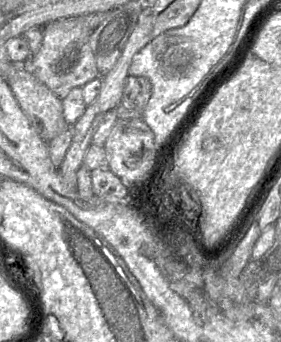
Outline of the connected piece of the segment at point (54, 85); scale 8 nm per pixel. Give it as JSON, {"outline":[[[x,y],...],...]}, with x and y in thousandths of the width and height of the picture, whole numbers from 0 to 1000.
{"outline":[[[274,53],[214,56],[149,79],[153,120],[135,155],[89,184],[100,205],[199,281],[224,289],[253,260],[295,254],[310,240],[352,225],[335,158],[317,132],[310,88],[285,82]]]}

